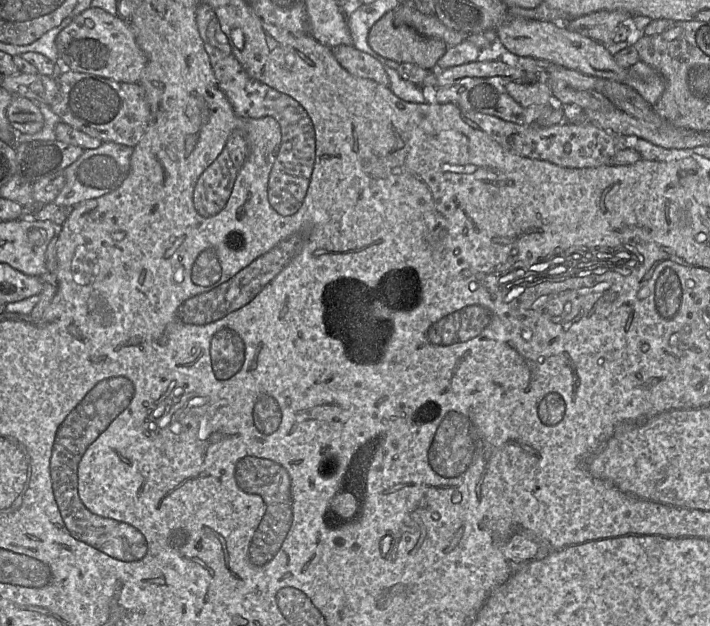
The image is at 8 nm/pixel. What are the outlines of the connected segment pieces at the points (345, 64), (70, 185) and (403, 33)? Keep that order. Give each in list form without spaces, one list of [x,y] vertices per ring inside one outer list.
[[[338,45],[331,49],[338,63],[353,76],[370,79],[389,87],[389,77],[376,58],[356,49],[353,45]]]
[[[103,142],[96,149],[84,150],[74,163],[63,170],[66,183],[53,202],[59,206],[75,206],[116,190],[129,174],[133,150],[133,147],[114,142]]]
[[[394,11],[387,12],[371,27],[368,44],[383,58],[399,64],[415,64],[429,71],[436,69],[448,48],[438,38],[423,36],[413,28],[397,23]]]

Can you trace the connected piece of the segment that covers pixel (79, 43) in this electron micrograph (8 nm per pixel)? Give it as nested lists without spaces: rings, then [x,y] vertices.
[[[88,8],[56,37],[58,60],[64,70],[89,73],[118,82],[139,83],[147,58],[138,47],[129,22],[101,8]]]

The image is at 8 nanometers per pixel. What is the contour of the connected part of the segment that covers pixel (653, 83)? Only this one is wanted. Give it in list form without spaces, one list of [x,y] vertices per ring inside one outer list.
[[[641,61],[628,70],[625,84],[635,90],[647,104],[654,106],[665,90],[663,78],[655,69]]]

